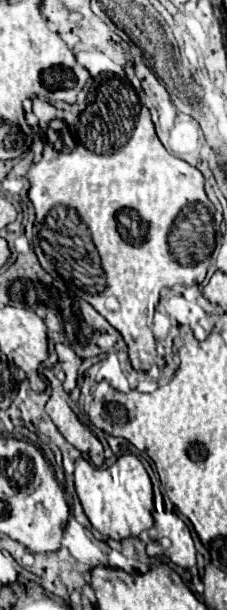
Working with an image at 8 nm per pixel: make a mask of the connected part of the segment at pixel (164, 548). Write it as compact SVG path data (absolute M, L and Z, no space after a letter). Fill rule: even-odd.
M142 457L141 461L144 464L152 482L154 511L159 515L161 514L161 518L157 518L157 520L155 520L155 526L149 530L147 554L149 554L151 558L163 558L163 556L165 556L165 558L169 558L173 564L177 564L177 566L181 566L181 568L187 570L193 570L196 567L197 551L195 549L191 532L189 532L187 524L181 520L178 514L172 511L174 504L171 500L169 500L169 496L167 496L167 492L169 492L169 490L165 490L166 488L162 485L154 462L151 460L151 463L153 463L153 465L151 465L151 463L148 463L148 461L144 460Z

